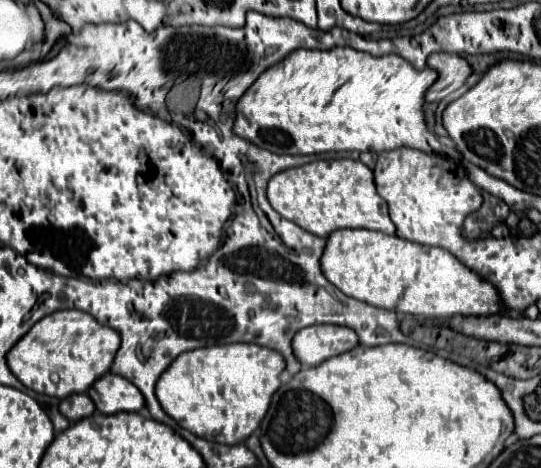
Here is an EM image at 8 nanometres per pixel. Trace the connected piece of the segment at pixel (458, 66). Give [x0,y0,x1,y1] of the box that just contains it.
[426,53,472,103]

